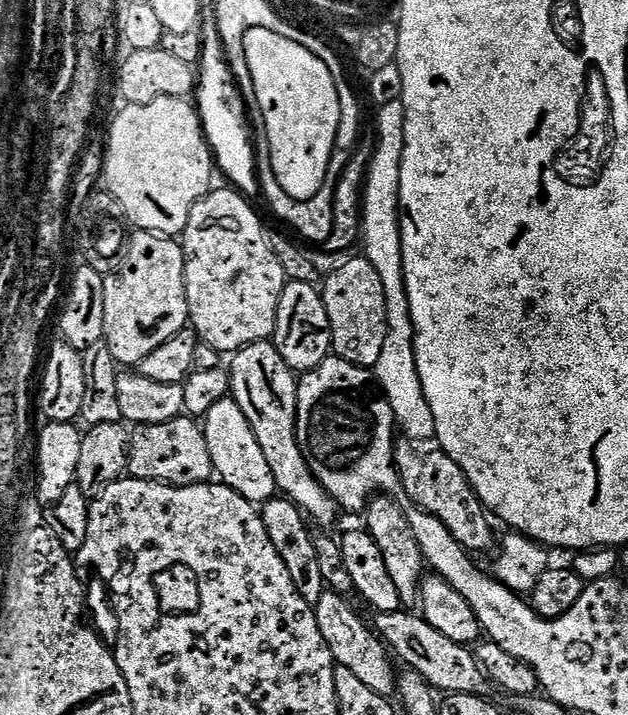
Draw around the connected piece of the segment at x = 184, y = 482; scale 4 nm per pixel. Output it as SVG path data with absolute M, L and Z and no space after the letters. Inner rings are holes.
M187 414L170 422L139 425L132 432L132 445L128 448L127 475L133 480L153 480L179 488L209 483L214 469L203 427Z

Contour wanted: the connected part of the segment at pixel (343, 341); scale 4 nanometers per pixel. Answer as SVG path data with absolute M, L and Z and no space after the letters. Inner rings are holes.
M367 258L359 259L346 261L329 276L327 273L322 284L322 295L332 327L331 351L346 362L372 370L378 358L382 358L382 346L388 337L386 290L372 263Z

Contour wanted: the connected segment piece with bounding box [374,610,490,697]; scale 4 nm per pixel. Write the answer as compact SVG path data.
M412 610L386 612L375 617L374 628L389 645L397 657L408 663L407 667L419 673L429 686L437 693L470 694L471 696L487 697L490 679L471 647L450 642L442 630L434 630L430 622L424 620L423 615L412 613Z

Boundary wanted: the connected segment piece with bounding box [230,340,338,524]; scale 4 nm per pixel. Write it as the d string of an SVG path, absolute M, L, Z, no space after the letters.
M260 340L258 343L252 343L235 353L231 360L231 399L236 400L238 406L242 406L270 464L277 489L312 520L314 518L320 524L334 523L338 505L316 480L316 475L312 472L296 436L297 373L290 369L273 341Z

